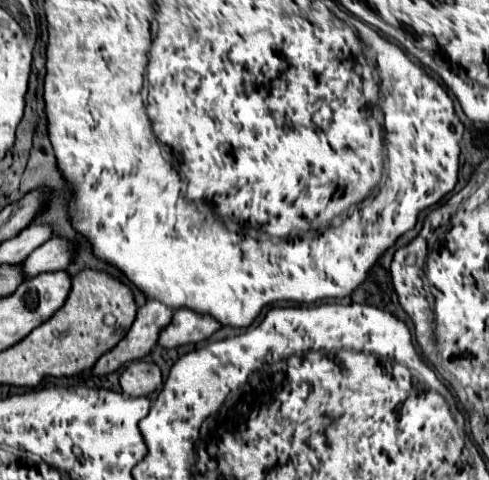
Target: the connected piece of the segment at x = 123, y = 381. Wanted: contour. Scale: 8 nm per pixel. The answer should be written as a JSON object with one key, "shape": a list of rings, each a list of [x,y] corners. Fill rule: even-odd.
{"shape":[[[134,361],[120,375],[120,387],[126,395],[150,395],[162,383],[160,369],[150,361]]]}

